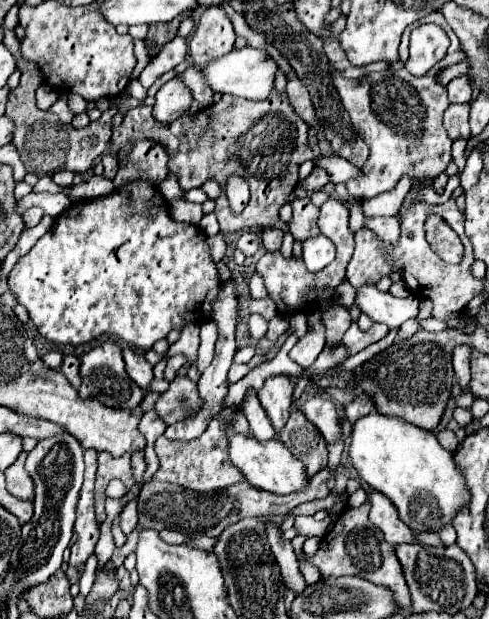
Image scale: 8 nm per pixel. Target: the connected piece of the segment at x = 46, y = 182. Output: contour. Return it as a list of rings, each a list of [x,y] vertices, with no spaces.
[[[44,175],[44,177],[40,177],[38,179],[38,183],[34,185],[33,191],[36,193],[64,193],[64,195],[68,195],[70,197],[70,189],[62,189],[62,187],[58,187],[54,181],[52,181],[52,177],[48,177],[48,175]]]

